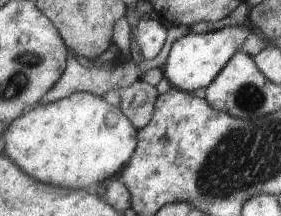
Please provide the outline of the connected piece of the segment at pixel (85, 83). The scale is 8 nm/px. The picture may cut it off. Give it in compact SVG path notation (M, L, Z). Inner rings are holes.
M172 25L171 28L167 30L165 44L163 45L161 52L154 59L143 58L138 63L135 63L133 60L128 60L127 62L117 61L117 63L112 64L111 66L101 66L101 68L84 68L81 64L79 64L75 56L67 56L67 65L65 66L65 70L63 70L63 76L55 82L53 88L51 88L51 90L49 90L47 94L39 100L38 104L49 104L49 102L55 102L55 100L66 98L67 96L71 96L73 92L78 91L92 93L103 97L115 88L131 86L131 84L138 82L141 74L144 74L147 70L163 66L163 62L166 62L173 43L179 40L179 38L187 36L189 33L190 30L187 25Z

